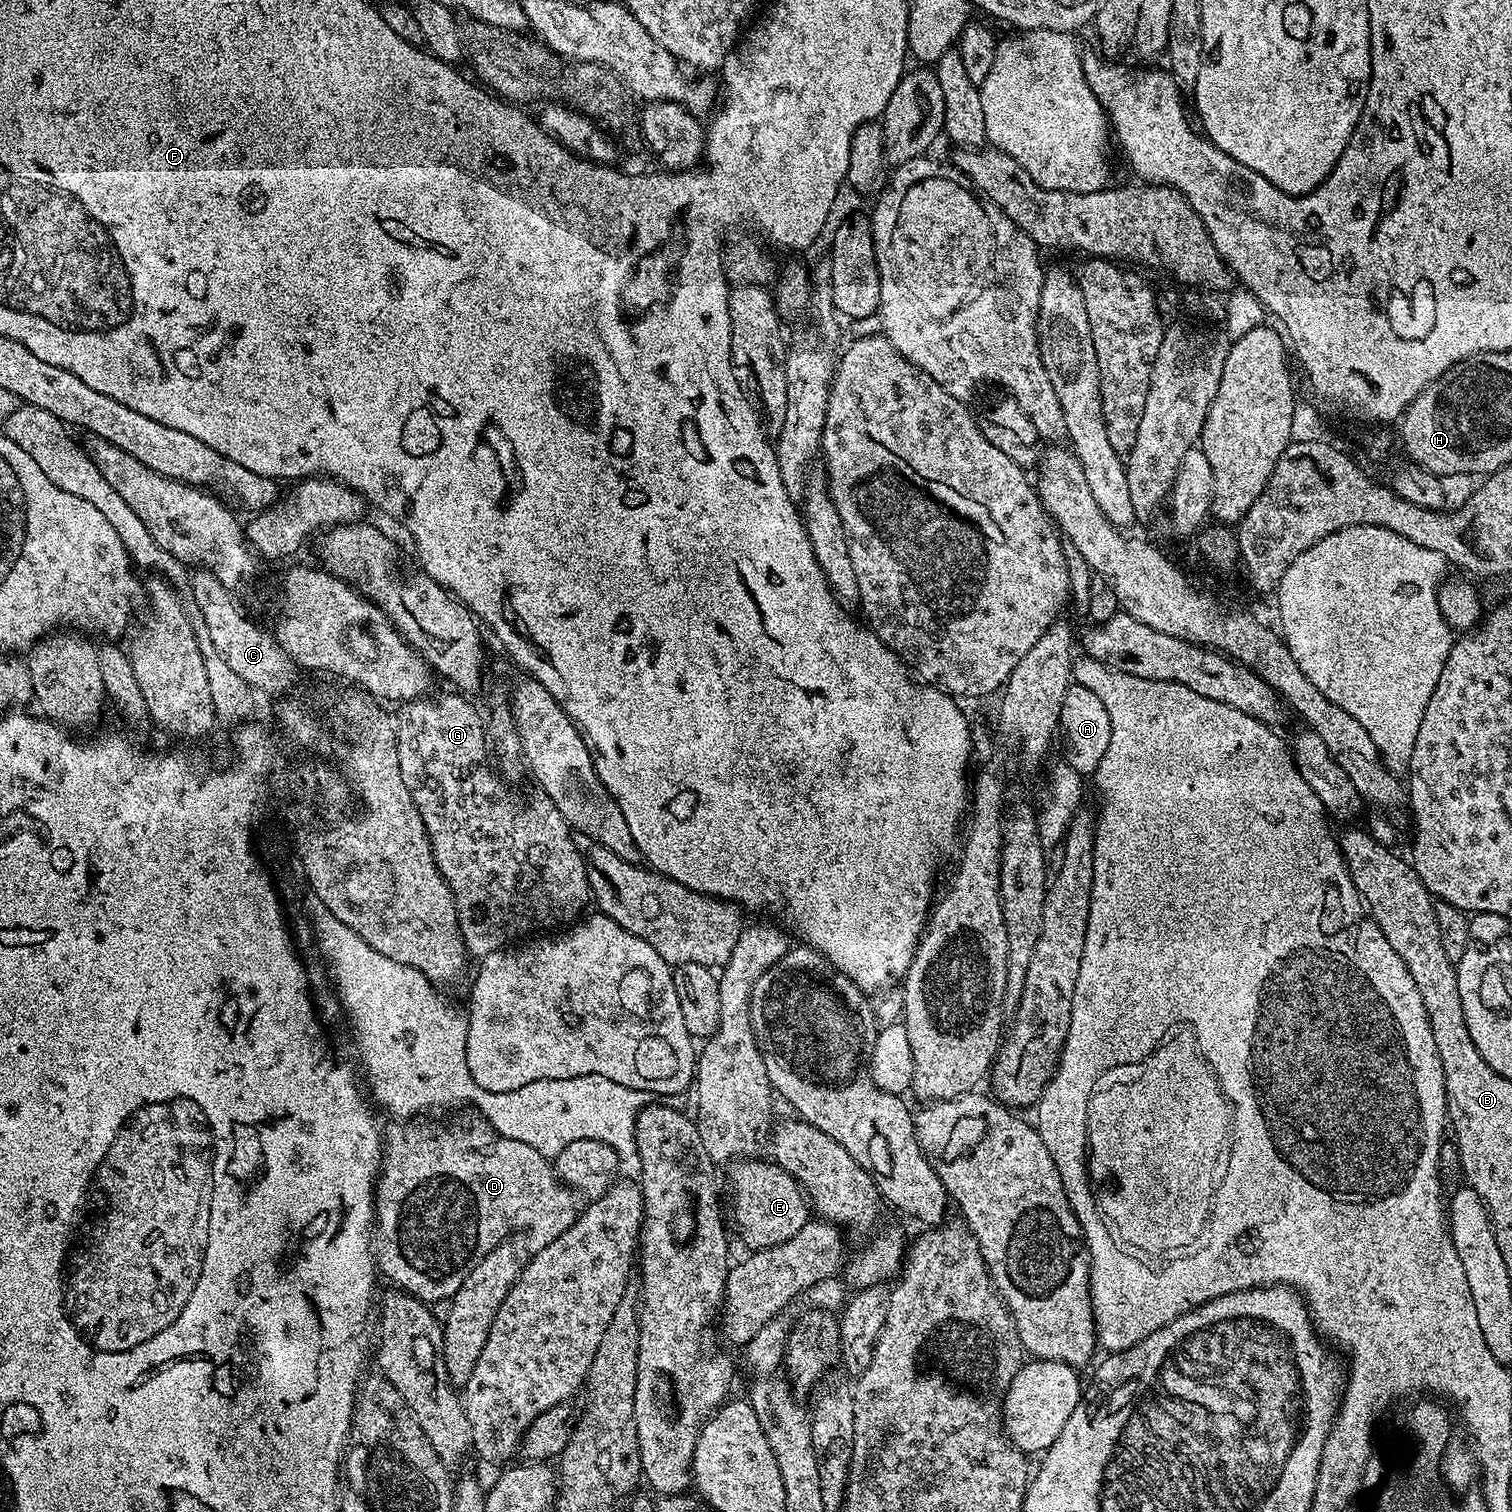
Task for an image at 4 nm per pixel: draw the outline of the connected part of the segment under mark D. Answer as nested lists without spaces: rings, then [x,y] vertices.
[[[464,1110],[461,1116],[453,1118],[449,1124],[432,1124],[427,1128],[420,1122],[392,1122],[389,1128],[385,1127],[382,1132],[382,1163],[376,1178],[374,1189],[374,1220],[375,1224],[372,1230],[372,1255],[374,1263],[378,1269],[379,1275],[389,1280],[389,1285],[395,1286],[399,1291],[406,1292],[408,1295],[418,1298],[425,1302],[432,1300],[451,1301],[452,1295],[466,1282],[466,1274],[490,1254],[500,1244],[509,1239],[511,1232],[528,1232],[529,1253],[535,1254],[546,1250],[554,1238],[566,1234],[570,1226],[574,1226],[578,1215],[576,1208],[577,1193],[573,1192],[563,1180],[556,1174],[555,1167],[550,1163],[549,1157],[542,1155],[534,1146],[526,1146],[526,1142],[518,1142],[514,1138],[500,1136],[494,1130],[485,1116],[481,1116],[475,1110]]]

